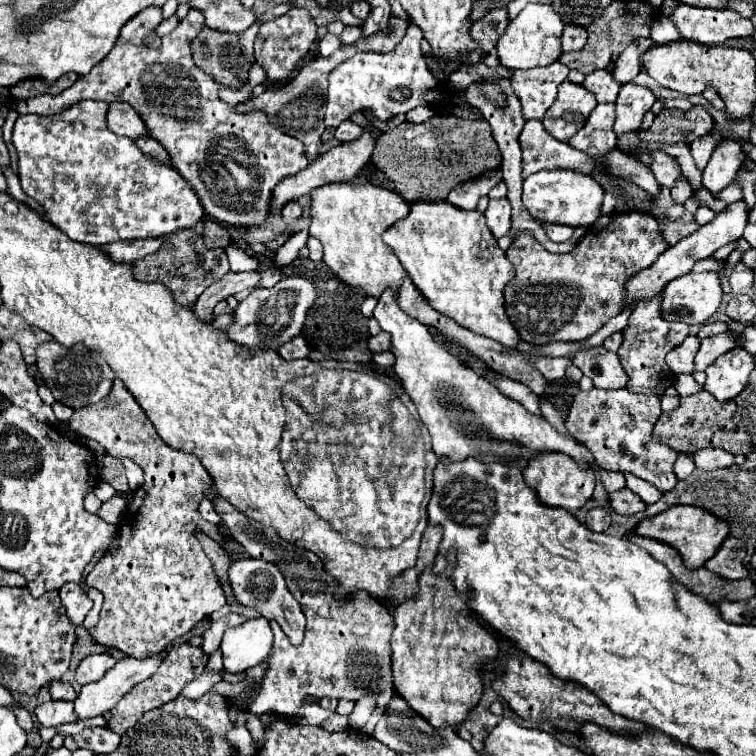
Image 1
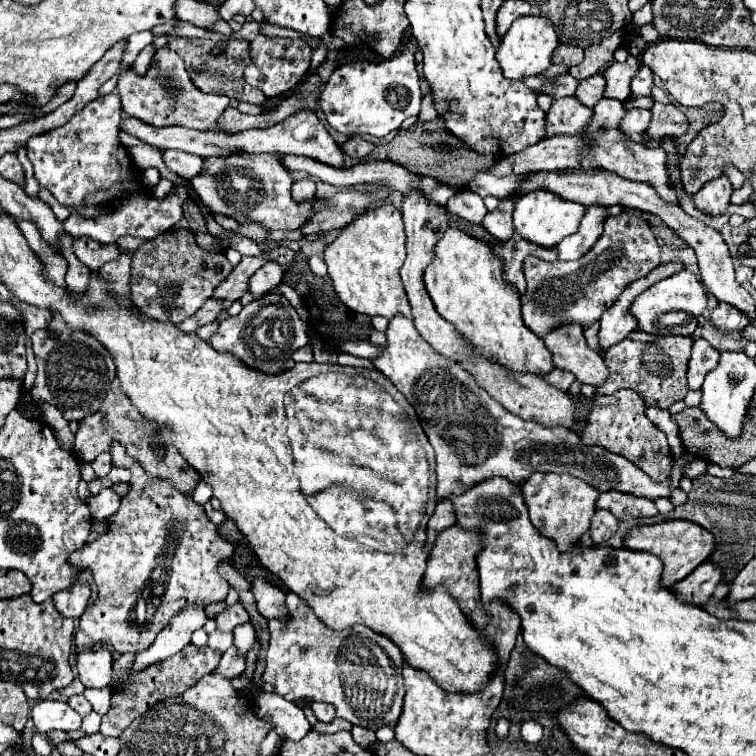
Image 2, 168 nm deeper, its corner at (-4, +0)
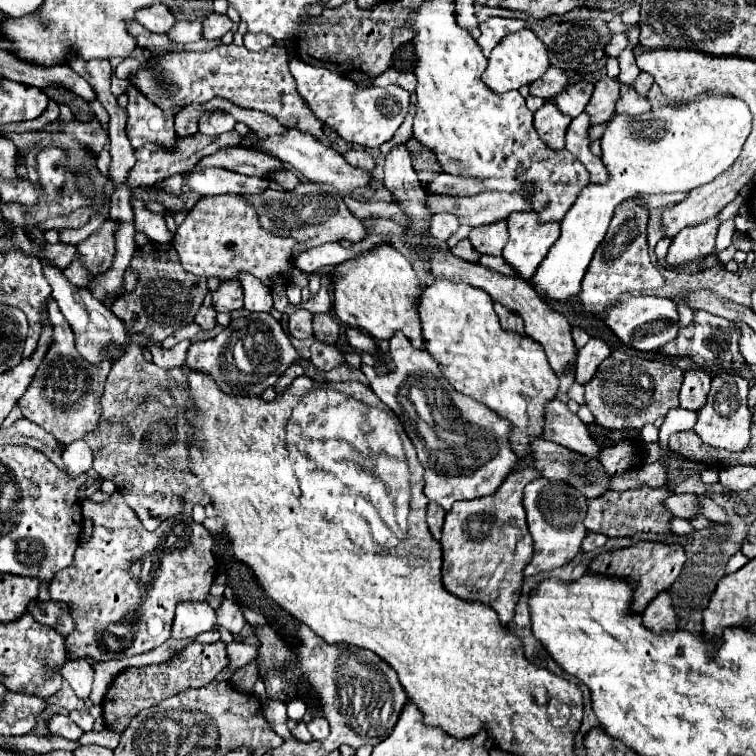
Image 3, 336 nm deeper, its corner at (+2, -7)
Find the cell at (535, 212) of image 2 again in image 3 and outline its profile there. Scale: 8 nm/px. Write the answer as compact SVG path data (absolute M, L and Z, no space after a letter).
M513 212L507 218L507 226L509 242L503 258L521 278L529 280L557 242L561 222L539 222L535 212Z

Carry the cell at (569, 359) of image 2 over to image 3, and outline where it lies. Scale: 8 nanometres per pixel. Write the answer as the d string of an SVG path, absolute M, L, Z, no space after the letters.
M429 248L429 252L433 254L433 260L431 260L431 272L435 276L445 276L445 278L451 278L451 280L461 280L461 282L469 282L481 290L487 290L491 294L493 300L509 306L509 308L515 308L515 312L523 318L525 322L525 334L531 336L535 342L539 342L543 348L545 348L545 354L549 358L549 364L551 368L555 370L557 376L565 376L567 370L571 366L575 366L575 360L577 360L577 346L573 342L573 336L571 336L571 324L567 322L567 318L555 310L551 310L535 292L533 288L521 280L519 276L503 276L495 270L489 270L485 266L479 266L479 264L469 264L457 256L453 256L451 252L435 252L433 248Z

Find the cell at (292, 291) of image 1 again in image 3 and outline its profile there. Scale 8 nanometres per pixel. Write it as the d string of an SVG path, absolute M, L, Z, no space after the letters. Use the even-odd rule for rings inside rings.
M251 312L249 316L241 316L231 320L227 328L223 328L215 338L195 342L189 352L185 364L211 374L217 380L217 386L231 396L257 396L265 388L273 386L273 370L279 374L293 362L309 362L301 358L299 352L293 348L289 334L283 330L281 322L271 316L271 312ZM247 356L247 362L243 360ZM249 370L249 372L247 372Z

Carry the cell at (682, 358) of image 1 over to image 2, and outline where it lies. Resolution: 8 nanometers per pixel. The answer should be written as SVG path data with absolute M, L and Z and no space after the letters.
M695 339L693 355L689 361L689 371L687 371L689 389L701 389L705 375L713 371L717 363L719 363L719 351L713 349L705 339Z

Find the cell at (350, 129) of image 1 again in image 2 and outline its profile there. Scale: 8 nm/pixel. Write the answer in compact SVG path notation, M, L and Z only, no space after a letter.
M355 137L355 139L349 139L345 145L343 145L343 151L353 157L353 159L369 159L371 153L373 153L373 143L361 139L361 137Z

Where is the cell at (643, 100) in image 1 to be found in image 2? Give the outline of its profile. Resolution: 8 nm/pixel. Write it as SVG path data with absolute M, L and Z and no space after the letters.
M641 65L635 73L635 77L631 79L631 93L633 95L649 95L651 87L653 87L653 73L645 65Z

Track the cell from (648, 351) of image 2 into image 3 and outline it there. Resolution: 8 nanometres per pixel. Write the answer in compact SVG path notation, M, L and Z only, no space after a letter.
M617 350L601 362L595 376L585 384L585 400L597 424L611 430L641 430L645 424L665 416L667 410L679 408L681 382L681 368L661 360L647 360Z

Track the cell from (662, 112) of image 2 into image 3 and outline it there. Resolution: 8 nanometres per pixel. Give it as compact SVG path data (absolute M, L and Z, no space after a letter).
M641 72L641 74L639 74L639 80L637 80L637 84L635 84L635 92L637 92L639 96L647 96L651 84L653 84L653 76Z

